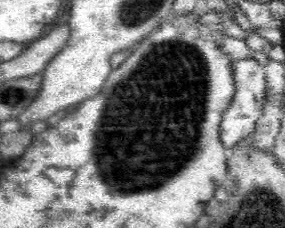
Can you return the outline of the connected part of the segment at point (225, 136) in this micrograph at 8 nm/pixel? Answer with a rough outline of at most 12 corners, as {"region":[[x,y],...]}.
{"region":[[253,55],[235,59],[235,94],[219,133],[227,150],[253,136],[267,77]]}

